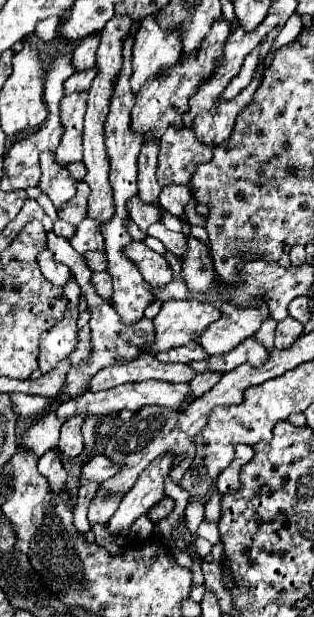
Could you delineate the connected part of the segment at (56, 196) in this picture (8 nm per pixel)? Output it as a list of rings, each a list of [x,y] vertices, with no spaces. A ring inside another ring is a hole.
[[[53,153],[41,155],[39,189],[53,201],[55,209],[63,209],[69,203],[69,199],[75,195],[75,181],[69,177],[65,167],[59,167],[55,163]]]

